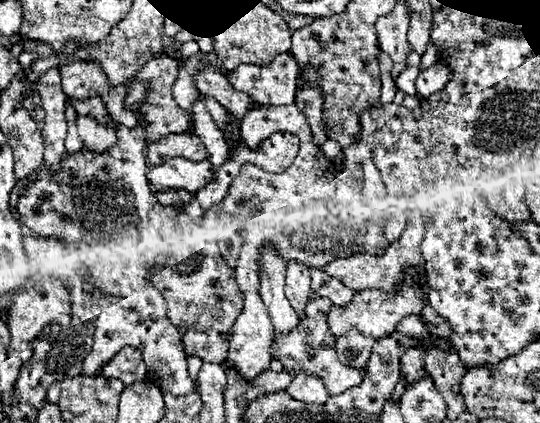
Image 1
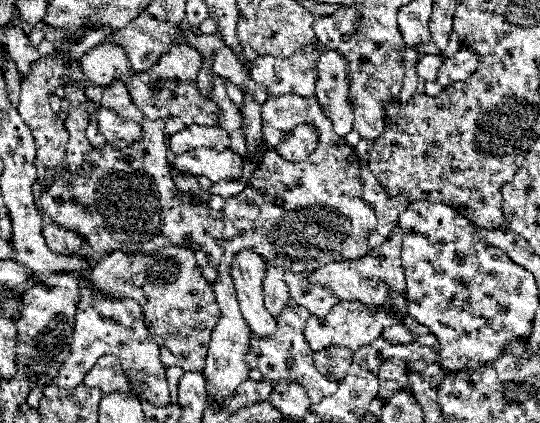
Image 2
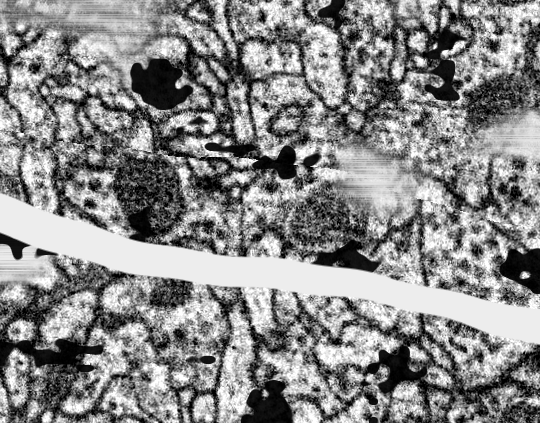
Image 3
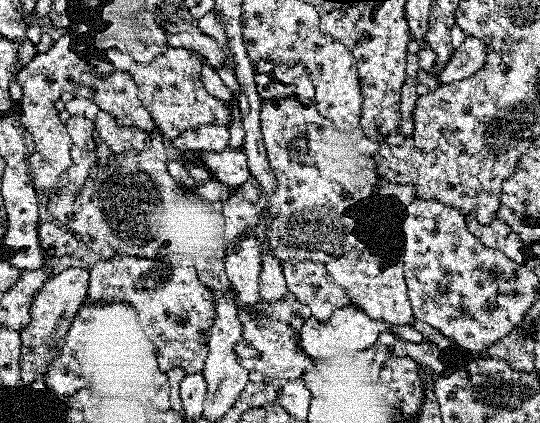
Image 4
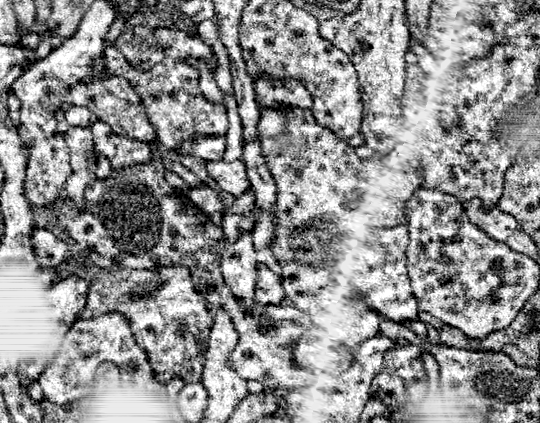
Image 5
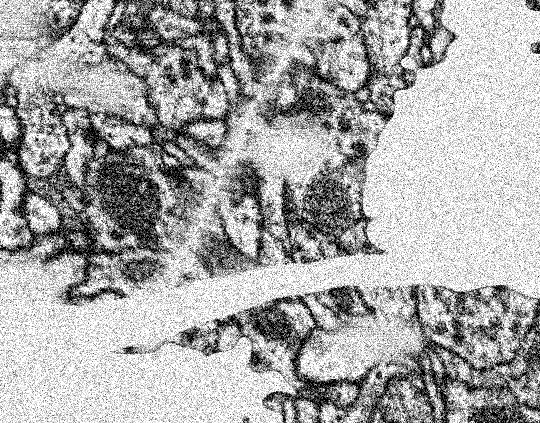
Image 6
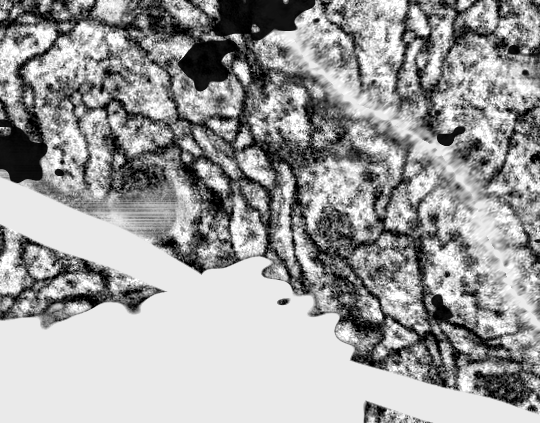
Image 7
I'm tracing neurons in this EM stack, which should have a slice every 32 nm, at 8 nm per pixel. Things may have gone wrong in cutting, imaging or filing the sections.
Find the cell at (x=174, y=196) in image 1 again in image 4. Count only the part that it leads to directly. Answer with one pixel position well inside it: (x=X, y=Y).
(x=175, y=168)

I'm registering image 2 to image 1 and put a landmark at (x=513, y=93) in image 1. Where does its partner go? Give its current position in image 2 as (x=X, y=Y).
(x=509, y=100)

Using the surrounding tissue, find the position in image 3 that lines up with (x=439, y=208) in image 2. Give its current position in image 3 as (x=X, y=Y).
(x=429, y=182)

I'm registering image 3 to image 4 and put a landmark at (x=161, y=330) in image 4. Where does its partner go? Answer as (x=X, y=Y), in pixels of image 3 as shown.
(x=173, y=350)

